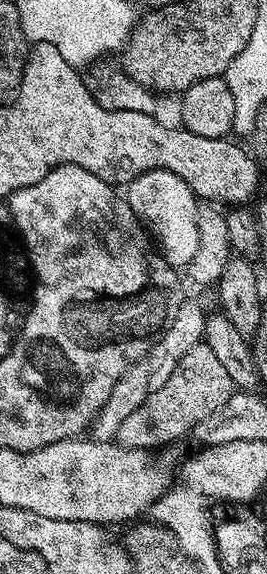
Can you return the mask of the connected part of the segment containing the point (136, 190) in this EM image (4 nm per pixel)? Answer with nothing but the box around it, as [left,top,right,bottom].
[126,169,200,267]

